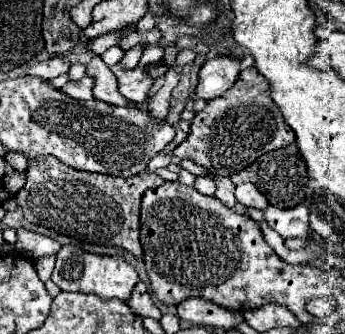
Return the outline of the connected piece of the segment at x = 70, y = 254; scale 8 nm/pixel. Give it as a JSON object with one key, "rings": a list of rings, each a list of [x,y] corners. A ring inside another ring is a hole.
{"rings":[[[62,245],[62,249],[56,255],[56,267],[50,277],[62,291],[76,291],[76,293],[94,293],[102,299],[130,299],[132,289],[138,283],[136,269],[124,261],[120,255],[94,255],[88,251],[82,251],[74,245]]]}

